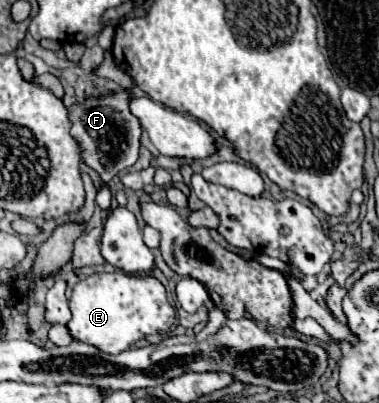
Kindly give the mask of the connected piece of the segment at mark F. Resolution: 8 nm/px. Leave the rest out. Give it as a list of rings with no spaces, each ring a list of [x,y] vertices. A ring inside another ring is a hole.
[[[120,89],[106,97],[88,97],[82,103],[74,103],[68,107],[68,119],[72,123],[70,131],[80,147],[82,161],[92,171],[96,171],[102,181],[102,187],[98,189],[96,195],[96,203],[102,209],[110,209],[112,197],[108,197],[108,183],[112,181],[112,177],[132,167],[140,155],[142,127],[140,127],[140,119],[136,119],[130,111],[130,99],[132,99],[132,91]]]

